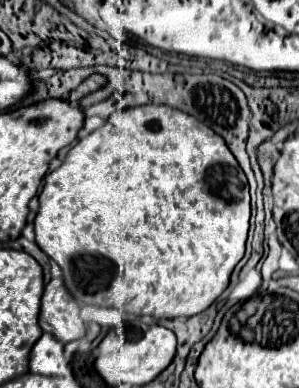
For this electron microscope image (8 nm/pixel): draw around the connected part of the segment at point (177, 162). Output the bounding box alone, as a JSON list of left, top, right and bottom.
[34,106,250,318]

